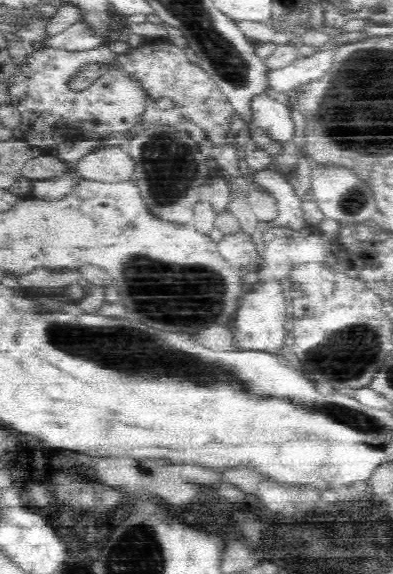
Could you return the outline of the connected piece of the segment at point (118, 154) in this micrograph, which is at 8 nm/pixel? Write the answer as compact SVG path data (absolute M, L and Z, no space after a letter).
M101 146L82 156L76 167L82 174L82 179L96 179L103 182L132 179L134 160L126 150L122 146Z

